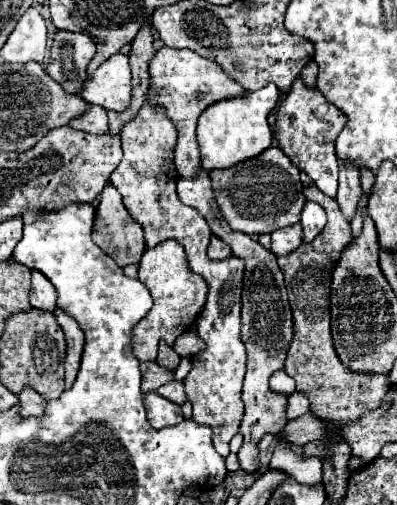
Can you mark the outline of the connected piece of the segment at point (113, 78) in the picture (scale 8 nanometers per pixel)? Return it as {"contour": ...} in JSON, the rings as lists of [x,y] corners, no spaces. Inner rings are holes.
{"contour":[[[110,56],[82,88],[82,98],[90,104],[98,104],[106,110],[124,112],[132,100],[132,74],[128,56]]]}

